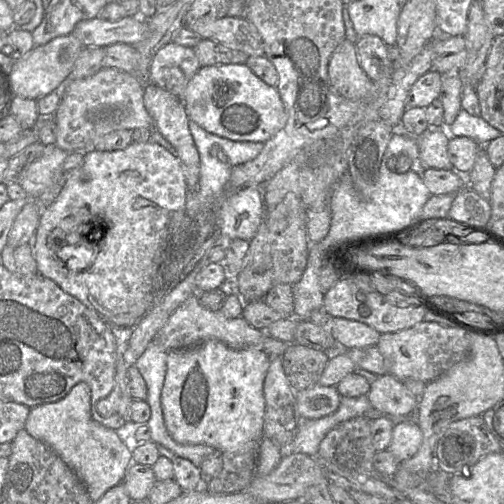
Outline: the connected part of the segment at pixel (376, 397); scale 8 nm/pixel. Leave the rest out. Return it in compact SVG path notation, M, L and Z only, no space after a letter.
M391 374L378 376L367 395L372 408L383 415L411 416L417 412L419 398Z

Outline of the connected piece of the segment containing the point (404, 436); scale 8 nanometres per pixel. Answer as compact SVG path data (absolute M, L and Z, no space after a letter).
M407 419L394 425L387 450L403 462L418 452L422 440L423 434L416 420Z

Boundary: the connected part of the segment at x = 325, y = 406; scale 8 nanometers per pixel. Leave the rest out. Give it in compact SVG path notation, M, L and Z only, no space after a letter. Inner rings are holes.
M319 383L295 391L295 399L301 417L318 419L335 412L340 405L340 394L335 386Z

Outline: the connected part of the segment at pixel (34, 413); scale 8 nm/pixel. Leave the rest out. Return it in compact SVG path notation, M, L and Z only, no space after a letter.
M85 382L77 383L57 402L32 407L24 428L32 437L48 444L80 477L94 502L110 488L123 482L133 463L133 453L131 447L127 446L127 436L92 418L91 390Z

